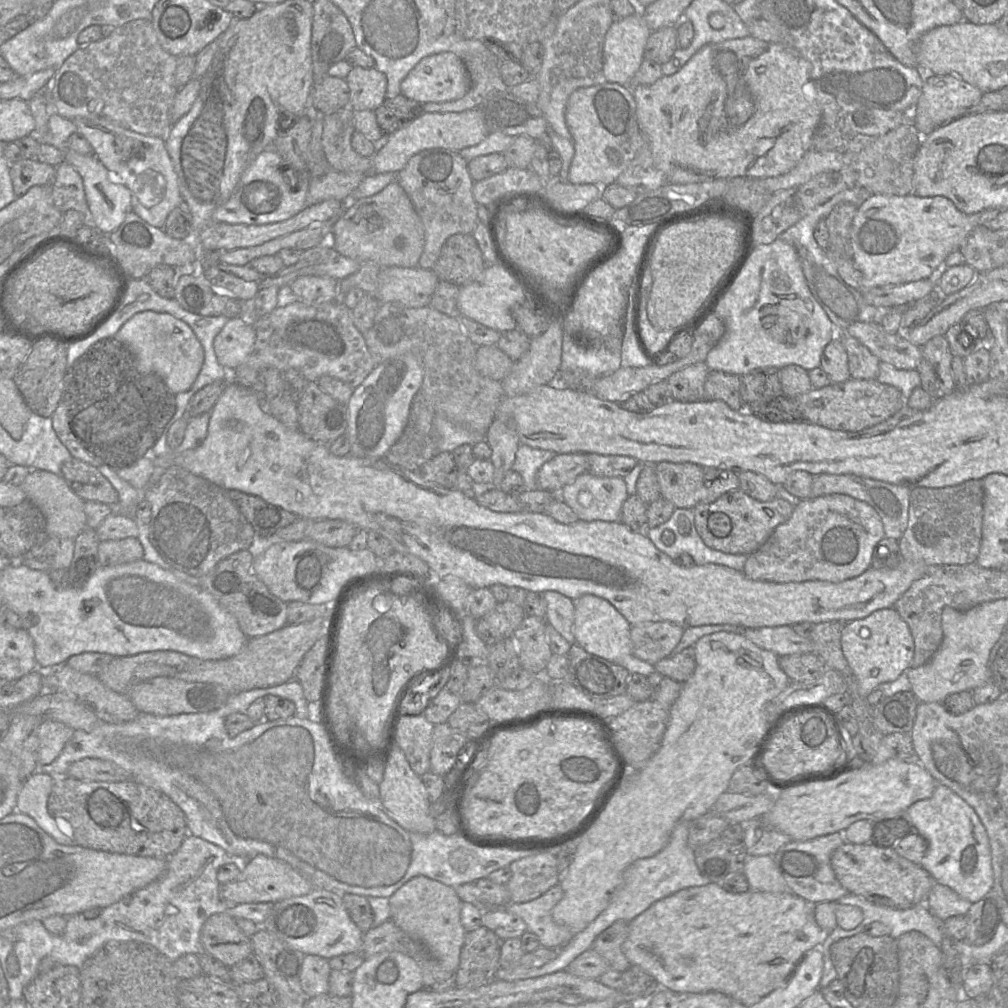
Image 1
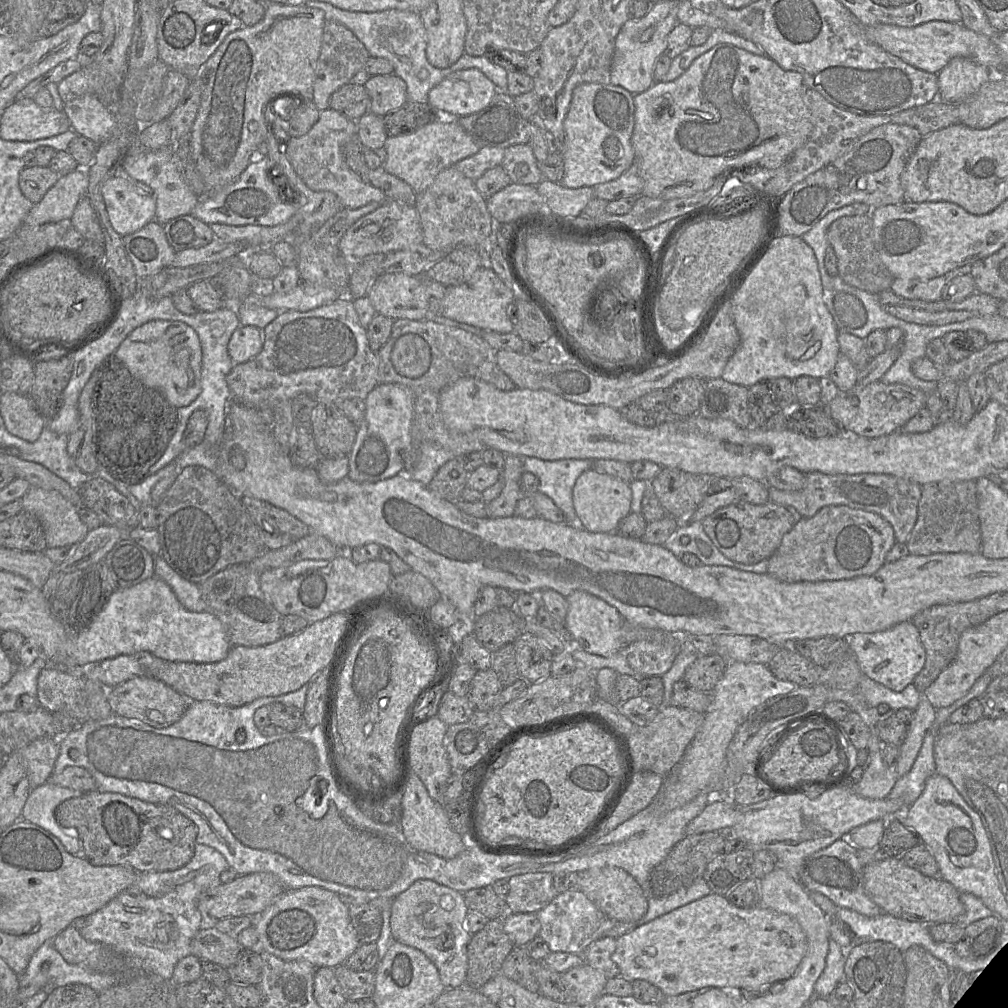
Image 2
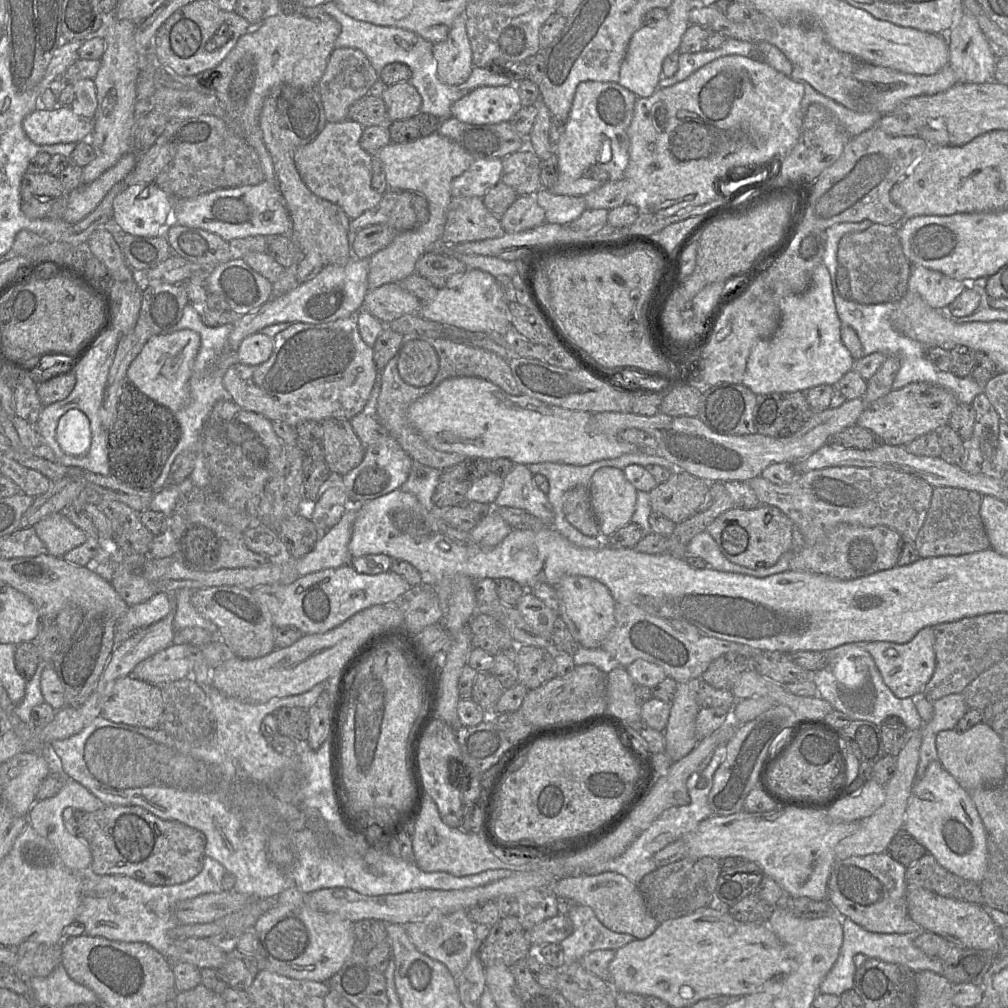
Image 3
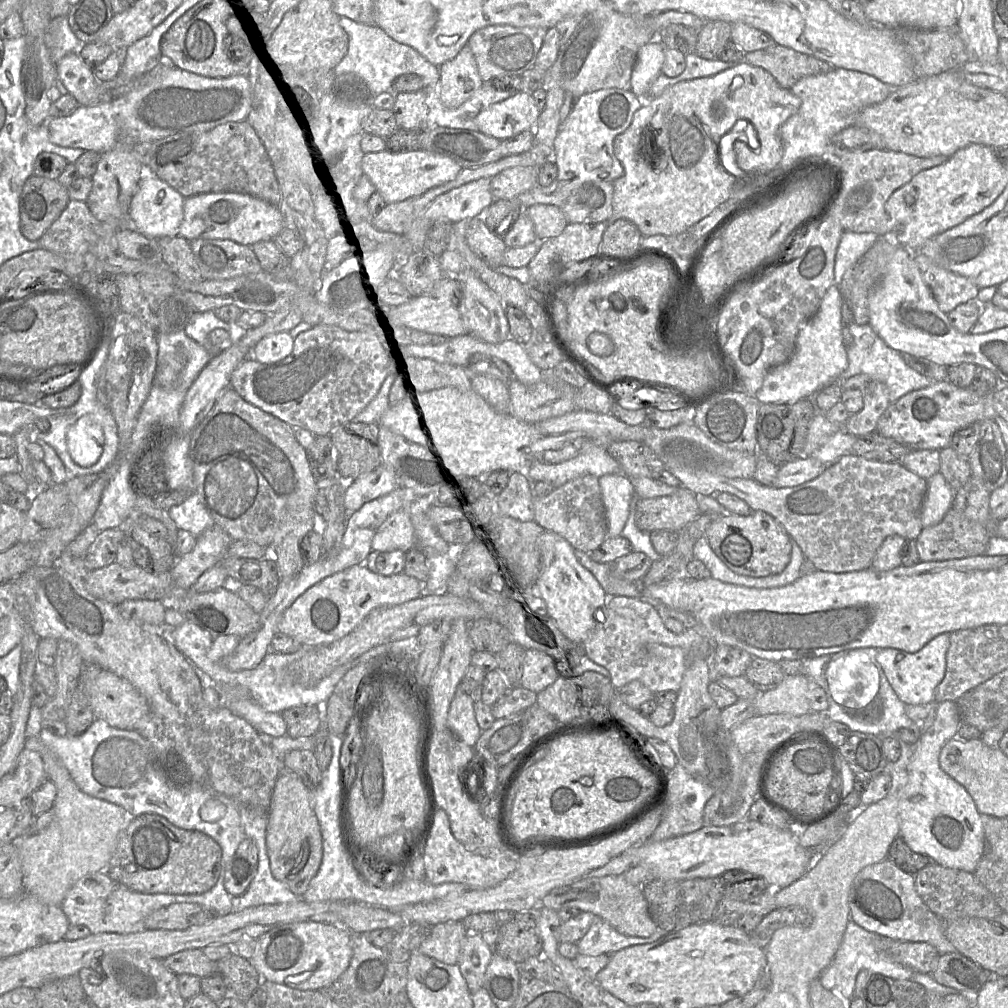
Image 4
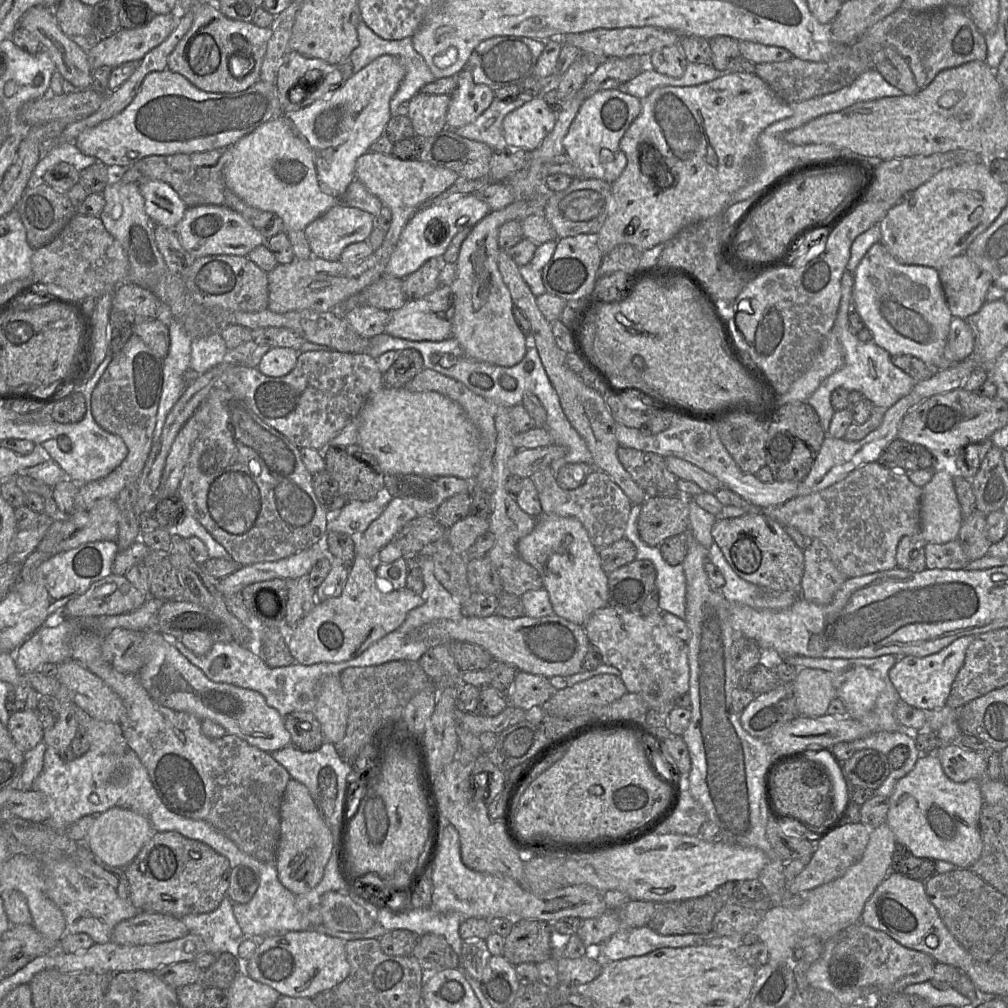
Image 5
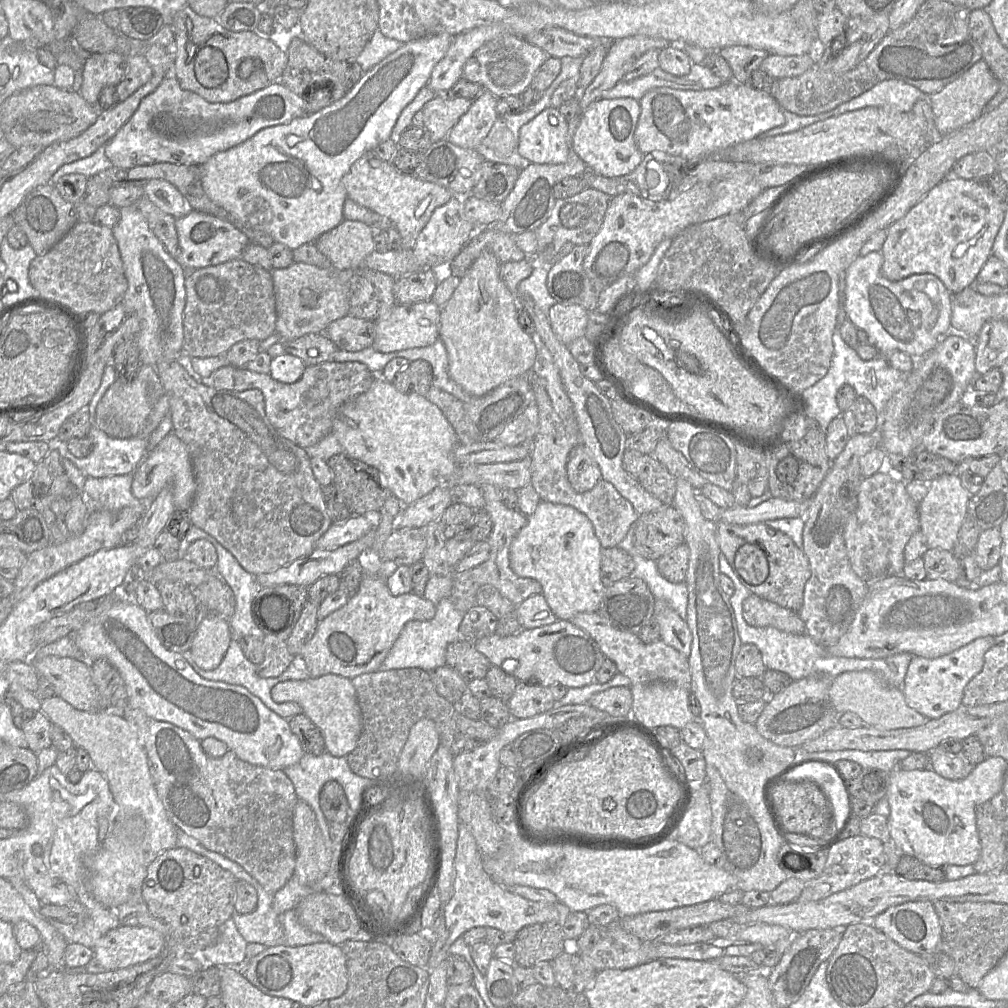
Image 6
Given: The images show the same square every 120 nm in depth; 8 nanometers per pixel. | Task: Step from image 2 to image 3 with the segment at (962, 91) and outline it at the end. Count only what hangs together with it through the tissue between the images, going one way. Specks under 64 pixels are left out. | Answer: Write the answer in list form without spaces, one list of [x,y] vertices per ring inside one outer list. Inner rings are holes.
[[[963,13],[958,24],[947,33],[947,42],[949,65],[959,83],[994,80],[997,57],[973,15]]]

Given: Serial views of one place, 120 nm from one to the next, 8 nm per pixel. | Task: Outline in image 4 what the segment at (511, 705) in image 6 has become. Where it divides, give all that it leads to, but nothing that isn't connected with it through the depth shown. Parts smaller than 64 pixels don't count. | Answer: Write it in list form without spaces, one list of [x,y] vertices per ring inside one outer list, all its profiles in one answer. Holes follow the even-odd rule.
[[[524,650],[521,660],[520,686],[538,693],[555,681],[555,668],[549,660]]]

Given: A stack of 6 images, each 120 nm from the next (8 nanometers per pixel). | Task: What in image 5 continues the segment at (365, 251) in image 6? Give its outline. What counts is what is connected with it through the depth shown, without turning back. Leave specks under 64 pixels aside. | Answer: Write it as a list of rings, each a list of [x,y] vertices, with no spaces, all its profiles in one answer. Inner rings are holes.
[[[339,203],[311,222],[304,232],[314,257],[336,262],[348,245],[367,242],[374,228],[371,214]]]

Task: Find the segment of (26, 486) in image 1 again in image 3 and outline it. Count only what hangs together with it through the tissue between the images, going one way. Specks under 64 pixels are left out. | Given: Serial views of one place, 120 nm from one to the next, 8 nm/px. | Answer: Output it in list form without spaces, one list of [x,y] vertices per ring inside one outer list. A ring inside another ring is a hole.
[[[52,514],[34,526],[48,554],[62,558],[65,553],[86,541],[87,533],[62,514]]]

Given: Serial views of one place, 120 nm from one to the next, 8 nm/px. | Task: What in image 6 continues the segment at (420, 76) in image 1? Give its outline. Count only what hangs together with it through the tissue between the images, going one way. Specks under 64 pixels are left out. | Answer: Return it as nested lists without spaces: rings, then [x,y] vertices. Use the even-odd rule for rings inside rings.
[[[551,106],[544,109],[521,127],[518,150],[530,163],[566,163],[573,152],[567,120]]]

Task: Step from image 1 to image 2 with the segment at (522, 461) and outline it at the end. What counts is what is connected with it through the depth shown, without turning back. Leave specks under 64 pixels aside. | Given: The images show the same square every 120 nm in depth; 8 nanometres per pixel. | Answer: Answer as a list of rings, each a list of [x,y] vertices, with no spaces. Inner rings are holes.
[[[524,457],[523,470],[534,474],[538,480],[538,491],[548,496],[563,512],[567,523],[578,524],[573,506],[572,491],[578,477],[592,469],[592,459],[542,460]]]

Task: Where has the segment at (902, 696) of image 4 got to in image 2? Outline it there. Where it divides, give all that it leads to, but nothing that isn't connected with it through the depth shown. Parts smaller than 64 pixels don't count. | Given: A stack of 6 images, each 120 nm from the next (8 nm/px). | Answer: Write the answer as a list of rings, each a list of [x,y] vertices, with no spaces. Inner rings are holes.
[[[911,621],[900,622],[888,630],[875,633],[855,633],[845,637],[850,653],[856,658],[862,672],[887,688],[900,692],[913,683],[925,664],[926,653],[917,627]]]

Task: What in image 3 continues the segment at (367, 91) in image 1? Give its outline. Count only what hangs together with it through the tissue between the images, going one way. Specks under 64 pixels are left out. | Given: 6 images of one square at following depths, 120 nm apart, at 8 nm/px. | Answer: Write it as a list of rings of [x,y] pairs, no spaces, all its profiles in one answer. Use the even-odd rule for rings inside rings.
[[[410,82],[386,86],[381,99],[390,121],[408,119],[421,111],[422,98]]]

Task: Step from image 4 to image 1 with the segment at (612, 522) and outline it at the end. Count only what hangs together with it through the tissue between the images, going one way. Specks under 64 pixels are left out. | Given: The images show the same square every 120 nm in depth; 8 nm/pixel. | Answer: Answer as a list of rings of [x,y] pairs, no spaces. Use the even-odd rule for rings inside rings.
[[[584,473],[564,485],[557,497],[574,511],[578,520],[616,522],[620,521],[621,508],[628,497],[628,493],[623,478]]]

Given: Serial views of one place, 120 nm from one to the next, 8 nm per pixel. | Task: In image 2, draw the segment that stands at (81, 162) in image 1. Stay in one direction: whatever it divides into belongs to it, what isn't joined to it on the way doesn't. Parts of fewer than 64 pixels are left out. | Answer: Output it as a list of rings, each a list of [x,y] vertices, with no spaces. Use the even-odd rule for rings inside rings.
[[[109,175],[101,193],[109,221],[121,236],[140,230],[155,218],[153,195],[141,190],[125,176]]]

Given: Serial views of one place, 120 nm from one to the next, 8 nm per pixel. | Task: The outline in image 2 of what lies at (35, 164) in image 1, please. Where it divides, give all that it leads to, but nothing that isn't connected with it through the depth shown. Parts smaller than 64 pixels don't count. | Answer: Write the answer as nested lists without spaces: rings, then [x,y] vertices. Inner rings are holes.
[[[49,166],[24,167],[19,176],[19,187],[31,203],[37,204],[59,177]]]

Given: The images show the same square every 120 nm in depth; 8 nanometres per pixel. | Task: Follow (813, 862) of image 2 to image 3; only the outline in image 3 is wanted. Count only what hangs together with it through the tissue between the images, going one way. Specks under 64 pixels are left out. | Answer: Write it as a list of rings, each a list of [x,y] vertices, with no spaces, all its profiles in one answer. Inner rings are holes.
[[[887,852],[852,856],[833,863],[828,882],[828,901],[841,917],[848,917],[868,931],[918,935],[922,929],[907,910],[906,867]]]

